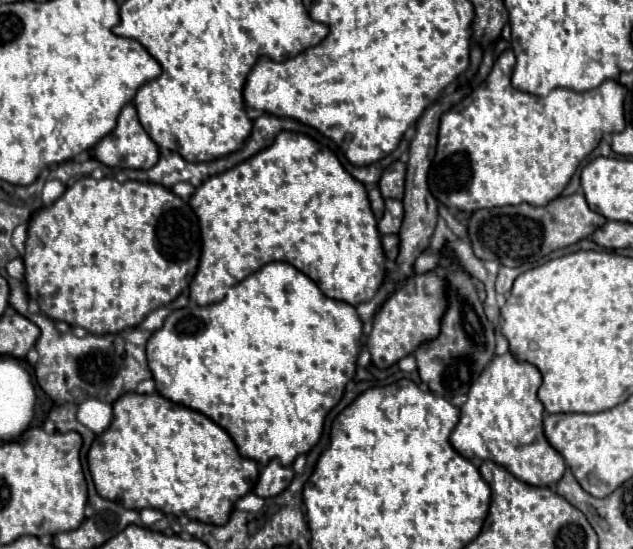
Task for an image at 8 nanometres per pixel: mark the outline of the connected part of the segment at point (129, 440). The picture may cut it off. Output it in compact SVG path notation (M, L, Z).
M124 394L114 402L114 420L110 428L96 436L88 452L90 472L102 498L122 504L130 510L156 508L172 516L188 516L190 520L206 520L206 524L226 524L234 504L254 490L258 482L258 464L238 454L234 440L224 428L208 416L174 404L160 394Z

